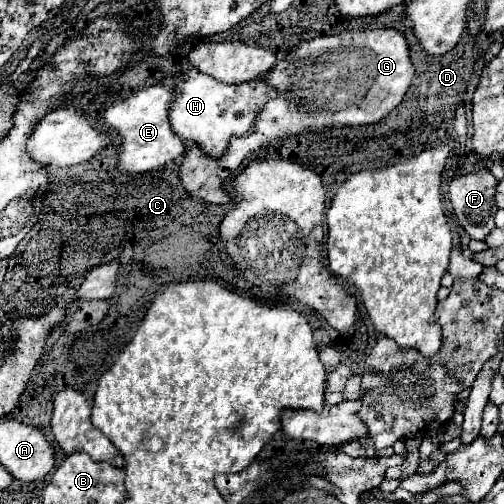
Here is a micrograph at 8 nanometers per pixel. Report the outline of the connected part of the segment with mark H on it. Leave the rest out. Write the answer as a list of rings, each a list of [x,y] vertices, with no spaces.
[[[193,74],[187,80],[175,84],[175,100],[169,108],[169,122],[175,134],[179,134],[185,142],[197,144],[207,156],[219,160],[231,136],[245,136],[253,130],[259,110],[275,96],[279,96],[277,88],[267,84],[265,78],[257,78],[245,84],[223,84],[211,78],[209,74]]]

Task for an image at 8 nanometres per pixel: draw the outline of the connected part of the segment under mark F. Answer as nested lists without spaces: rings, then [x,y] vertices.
[[[489,170],[455,176],[449,184],[449,198],[459,224],[473,240],[485,240],[495,228],[495,186]]]

